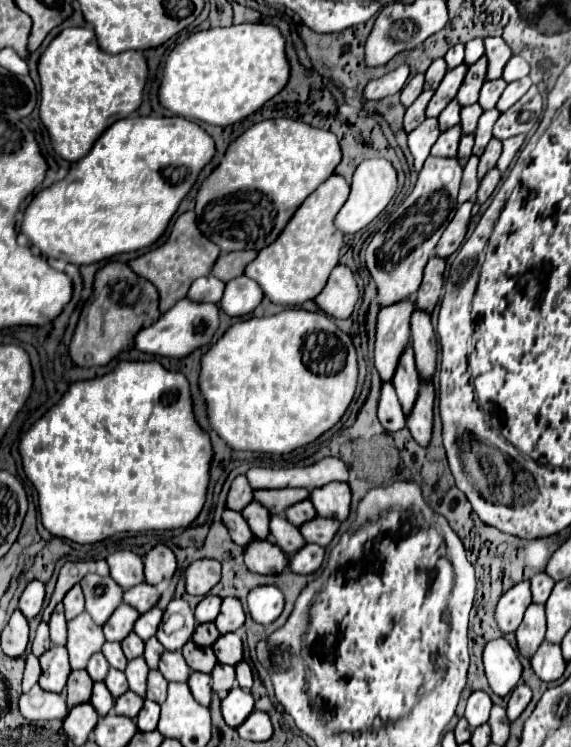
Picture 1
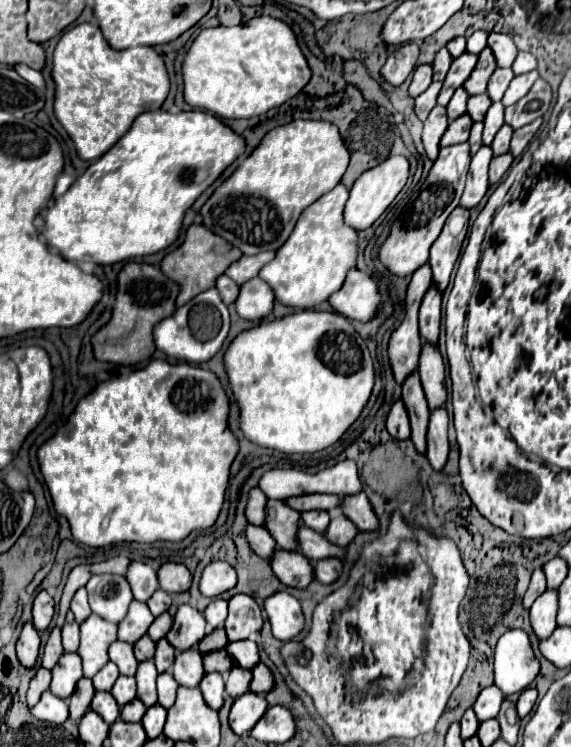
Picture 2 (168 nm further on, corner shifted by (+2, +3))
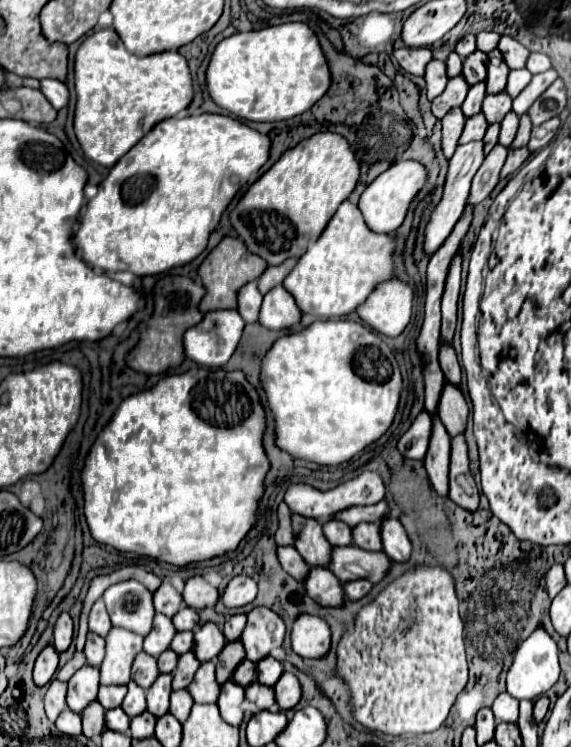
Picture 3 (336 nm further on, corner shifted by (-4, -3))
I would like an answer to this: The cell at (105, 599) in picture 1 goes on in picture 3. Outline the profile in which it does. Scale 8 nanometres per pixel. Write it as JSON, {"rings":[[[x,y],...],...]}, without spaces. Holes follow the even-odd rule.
{"rings":[[[122,581],[108,587],[102,597],[114,627],[130,629],[142,637],[148,635],[156,615],[152,591],[138,581]]]}

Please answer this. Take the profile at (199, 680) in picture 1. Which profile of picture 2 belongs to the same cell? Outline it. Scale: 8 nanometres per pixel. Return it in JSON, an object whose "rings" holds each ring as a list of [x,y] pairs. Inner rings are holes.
{"rings":[[[206,673],[198,687],[204,695],[206,705],[218,711],[224,703],[224,679],[222,679],[222,675],[220,673]]]}

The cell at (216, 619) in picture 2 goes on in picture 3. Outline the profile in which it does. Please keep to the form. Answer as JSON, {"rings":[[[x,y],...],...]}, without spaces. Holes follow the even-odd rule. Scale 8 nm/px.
{"rings":[[[232,615],[224,623],[224,635],[228,641],[238,641],[242,635],[242,627],[246,627],[246,615]]]}

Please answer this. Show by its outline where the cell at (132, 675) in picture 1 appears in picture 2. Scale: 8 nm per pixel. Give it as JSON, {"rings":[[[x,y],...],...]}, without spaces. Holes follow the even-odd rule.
{"rings":[[[142,661],[138,663],[138,669],[136,669],[136,683],[138,683],[138,699],[146,705],[146,707],[152,707],[158,699],[156,695],[156,677],[158,677],[158,671],[154,667],[152,661]]]}

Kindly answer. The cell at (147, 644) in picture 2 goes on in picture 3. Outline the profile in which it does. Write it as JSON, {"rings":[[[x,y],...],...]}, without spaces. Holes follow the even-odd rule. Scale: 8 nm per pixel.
{"rings":[[[172,649],[164,651],[160,657],[158,657],[158,669],[160,673],[172,673],[174,667],[178,663],[178,653],[174,653]]]}

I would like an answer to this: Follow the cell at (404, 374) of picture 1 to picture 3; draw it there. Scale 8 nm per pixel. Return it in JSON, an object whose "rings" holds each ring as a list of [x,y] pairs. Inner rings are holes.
{"rings":[[[434,415],[434,431],[430,439],[430,449],[424,459],[432,487],[440,497],[448,497],[448,465],[450,465],[450,435]]]}

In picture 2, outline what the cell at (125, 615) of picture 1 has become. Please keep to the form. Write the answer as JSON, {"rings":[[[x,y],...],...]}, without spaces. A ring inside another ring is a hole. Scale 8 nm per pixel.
{"rings":[[[134,599],[132,605],[128,607],[124,621],[118,623],[118,639],[126,641],[126,643],[138,641],[148,631],[152,621],[154,621],[154,615],[150,613],[148,605]]]}

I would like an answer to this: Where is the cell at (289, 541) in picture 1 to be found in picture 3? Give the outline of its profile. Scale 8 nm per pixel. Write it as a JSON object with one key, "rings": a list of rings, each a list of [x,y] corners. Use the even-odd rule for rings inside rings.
{"rings":[[[350,545],[350,547],[334,547],[332,563],[328,569],[342,583],[350,579],[368,579],[370,583],[380,583],[390,571],[390,567],[392,561],[384,551],[372,553]]]}

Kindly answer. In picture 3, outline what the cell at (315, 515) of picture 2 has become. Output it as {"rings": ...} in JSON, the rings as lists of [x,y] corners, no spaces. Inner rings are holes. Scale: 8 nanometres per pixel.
{"rings":[[[330,521],[324,527],[326,539],[336,545],[336,547],[346,547],[352,545],[352,527],[348,527],[344,521]]]}

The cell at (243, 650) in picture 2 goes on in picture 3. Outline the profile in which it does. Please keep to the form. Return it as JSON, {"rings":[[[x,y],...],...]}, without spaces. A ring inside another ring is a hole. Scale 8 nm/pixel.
{"rings":[[[266,657],[258,663],[258,683],[262,685],[274,687],[274,683],[278,683],[282,673],[284,673],[284,667],[274,657]]]}

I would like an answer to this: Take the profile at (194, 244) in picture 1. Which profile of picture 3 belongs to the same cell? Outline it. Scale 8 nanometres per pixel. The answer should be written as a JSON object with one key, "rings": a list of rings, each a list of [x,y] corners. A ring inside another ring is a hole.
{"rings":[[[224,237],[222,243],[206,257],[206,261],[200,265],[198,275],[208,289],[206,297],[200,303],[200,311],[220,311],[220,309],[238,309],[238,291],[250,281],[256,281],[262,271],[266,271],[266,261],[250,251],[246,251],[246,245],[240,239]]]}

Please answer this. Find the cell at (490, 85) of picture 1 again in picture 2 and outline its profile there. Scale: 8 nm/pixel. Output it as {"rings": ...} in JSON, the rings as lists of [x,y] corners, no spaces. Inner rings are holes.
{"rings":[[[496,69],[490,77],[490,81],[488,81],[488,91],[486,93],[490,95],[490,99],[500,101],[512,79],[514,79],[512,69]]]}

